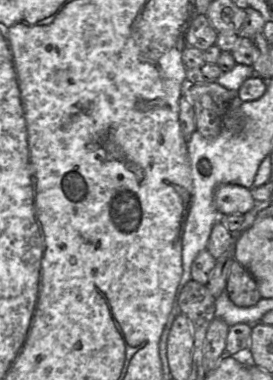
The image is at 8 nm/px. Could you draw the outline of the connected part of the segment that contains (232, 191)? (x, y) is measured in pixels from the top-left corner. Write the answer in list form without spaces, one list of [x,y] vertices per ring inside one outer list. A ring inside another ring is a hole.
[[[234,184],[219,185],[214,200],[220,215],[245,214],[256,204],[250,189]]]

